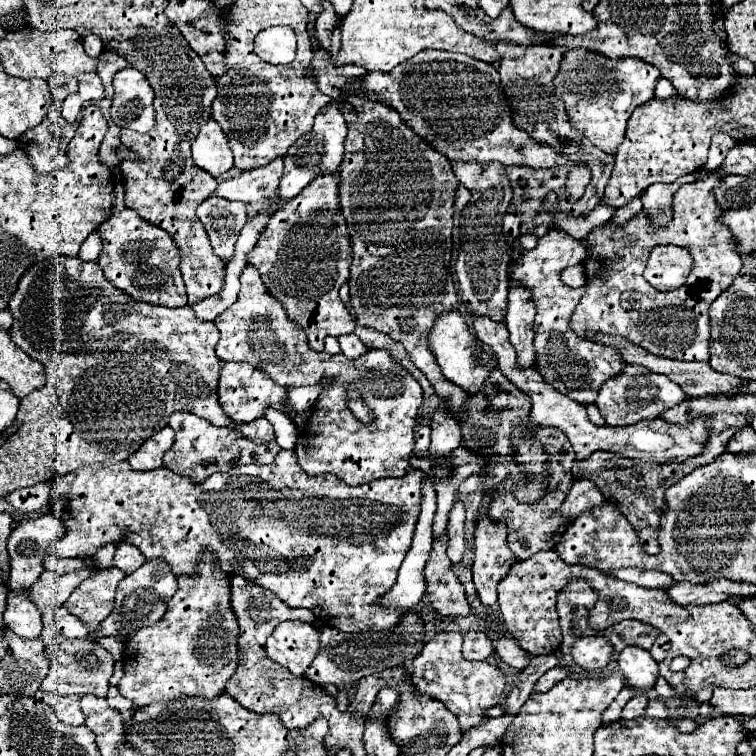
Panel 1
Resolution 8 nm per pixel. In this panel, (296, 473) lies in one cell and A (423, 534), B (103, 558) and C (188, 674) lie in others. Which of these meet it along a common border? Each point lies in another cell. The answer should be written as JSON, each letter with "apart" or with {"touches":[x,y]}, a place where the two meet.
{"A":{"touches":[408,550]},"B":{"touches":[103,546]},"C":{"touches":[198,563]}}

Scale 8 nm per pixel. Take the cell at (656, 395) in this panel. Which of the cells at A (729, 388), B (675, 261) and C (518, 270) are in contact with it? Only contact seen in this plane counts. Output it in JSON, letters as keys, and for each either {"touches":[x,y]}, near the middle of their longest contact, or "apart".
{"A":{"touches":[662,374]},"B":"apart","C":{"touches":[608,379]}}

